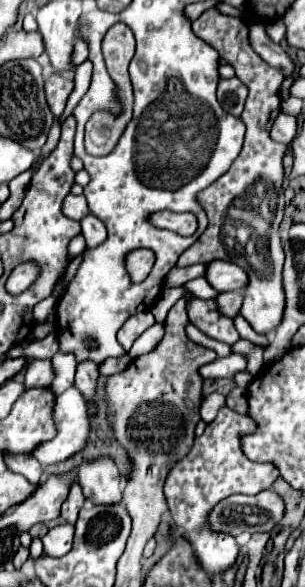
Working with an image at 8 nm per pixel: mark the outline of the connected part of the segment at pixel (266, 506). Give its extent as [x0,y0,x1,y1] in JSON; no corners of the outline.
[208,489,284,537]

